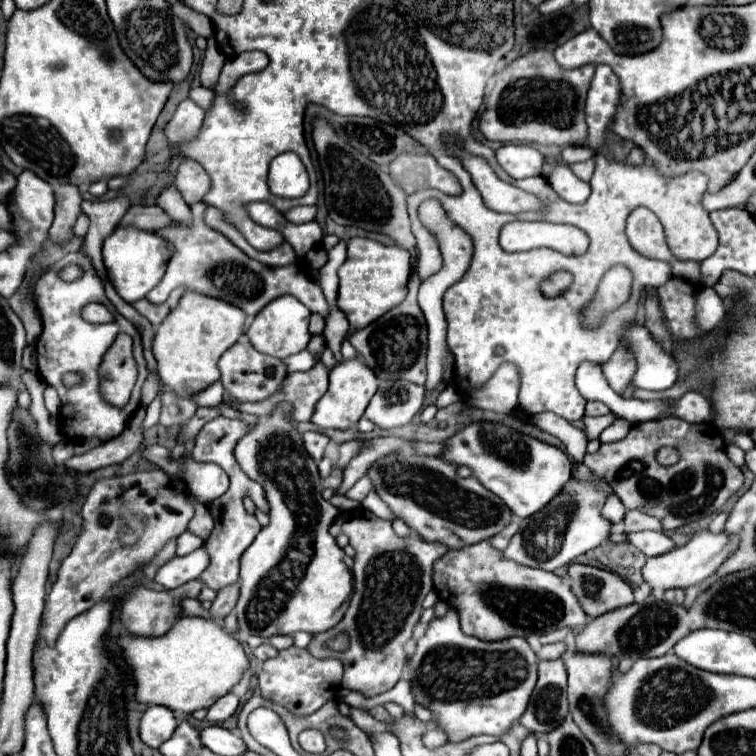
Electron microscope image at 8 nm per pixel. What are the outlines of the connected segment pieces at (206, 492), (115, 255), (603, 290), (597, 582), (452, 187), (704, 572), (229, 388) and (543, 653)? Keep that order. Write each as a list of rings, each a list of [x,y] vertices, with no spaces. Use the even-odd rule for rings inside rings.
[[[158,444],[146,447],[143,457],[170,476],[182,476],[200,504],[209,504],[229,488],[227,474],[216,464],[196,462],[192,456],[174,458],[168,448]]]
[[[130,226],[116,228],[104,240],[102,246],[102,258],[108,272],[108,280],[128,304],[146,298],[146,294],[162,280],[170,256],[172,256],[172,246],[166,240],[156,236],[154,232],[146,232]]]
[[[614,266],[612,270],[608,270],[602,282],[598,284],[594,300],[588,304],[584,312],[584,322],[596,324],[604,312],[614,310],[622,302],[626,302],[630,294],[630,284],[632,284],[632,274],[626,268]]]
[[[570,564],[568,580],[582,610],[590,618],[634,602],[632,586],[610,570],[586,564]]]
[[[430,154],[398,156],[398,160],[390,164],[390,174],[406,194],[414,194],[426,188],[436,188],[444,194],[460,194],[462,190],[458,180],[442,180],[442,168]]]
[[[708,528],[698,530],[688,544],[680,546],[680,548],[672,548],[666,554],[648,558],[646,566],[642,568],[642,576],[644,580],[652,586],[652,590],[666,590],[666,588],[688,588],[692,584],[700,584],[704,580],[708,580],[722,564],[728,556],[734,554],[734,550],[738,550],[738,536],[728,534],[728,532],[710,532]]]
[[[236,342],[234,346],[230,346],[224,356],[218,362],[218,370],[220,370],[220,380],[222,386],[226,388],[226,392],[240,402],[262,402],[266,398],[270,398],[274,392],[282,390],[282,382],[288,376],[286,372],[286,364],[278,358],[260,354],[258,350],[252,348],[250,342]]]
[[[564,642],[546,644],[546,646],[542,646],[542,648],[536,652],[536,656],[538,656],[538,660],[554,660],[554,658],[558,658],[564,650],[566,650],[566,644],[564,644]]]

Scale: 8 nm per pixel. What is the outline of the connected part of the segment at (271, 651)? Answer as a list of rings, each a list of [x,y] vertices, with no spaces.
[[[262,644],[262,646],[254,648],[252,654],[254,654],[258,660],[268,660],[268,658],[274,658],[274,656],[278,654],[278,650],[276,650],[272,644]]]

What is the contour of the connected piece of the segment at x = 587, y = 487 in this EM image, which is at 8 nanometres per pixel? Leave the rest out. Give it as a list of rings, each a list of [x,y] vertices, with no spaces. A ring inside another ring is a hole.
[[[592,476],[592,480],[586,482],[570,478],[566,482],[566,488],[562,488],[562,492],[546,508],[520,522],[520,530],[512,538],[510,546],[504,550],[504,556],[524,566],[542,568],[550,572],[560,566],[568,566],[570,562],[574,562],[576,556],[604,544],[610,538],[612,524],[602,516],[602,506],[612,494],[614,492],[610,484],[600,476]],[[554,536],[566,536],[566,540],[548,540]]]

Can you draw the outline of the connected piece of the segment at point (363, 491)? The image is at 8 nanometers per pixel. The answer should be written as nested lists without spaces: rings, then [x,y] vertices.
[[[364,476],[364,478],[360,478],[360,480],[346,492],[346,498],[352,498],[352,500],[356,500],[356,502],[362,502],[362,500],[366,498],[366,494],[370,492],[370,488],[372,488],[370,478]]]

